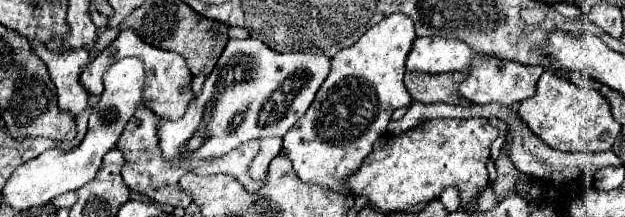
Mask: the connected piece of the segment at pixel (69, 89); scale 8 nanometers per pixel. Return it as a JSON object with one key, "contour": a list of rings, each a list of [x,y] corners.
{"contour":[[[32,41],[30,45],[34,53],[48,65],[50,79],[54,81],[58,93],[58,107],[70,111],[72,115],[82,113],[88,107],[88,93],[80,85],[78,77],[88,65],[88,51],[72,49],[58,53],[50,51],[42,41]]]}

